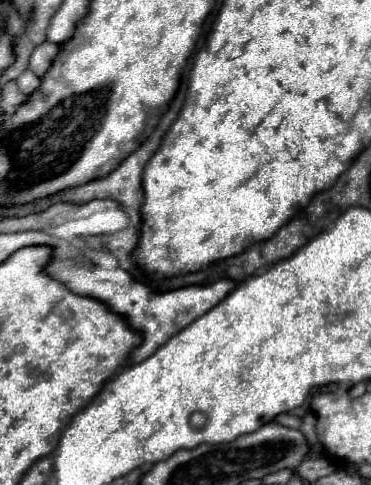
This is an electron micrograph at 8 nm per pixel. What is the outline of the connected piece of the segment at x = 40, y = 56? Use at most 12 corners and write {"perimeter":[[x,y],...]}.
{"perimeter":[[42,42],[34,48],[28,68],[44,76],[58,46]]}

